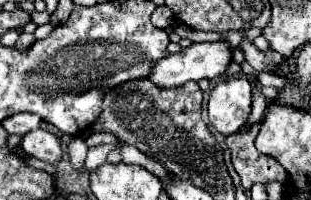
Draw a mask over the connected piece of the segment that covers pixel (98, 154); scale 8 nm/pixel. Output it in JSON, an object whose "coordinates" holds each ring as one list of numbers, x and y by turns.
{"coordinates":[[107,146,89,149,87,153,87,170,97,170,101,164,105,164,108,153,109,148]]}

